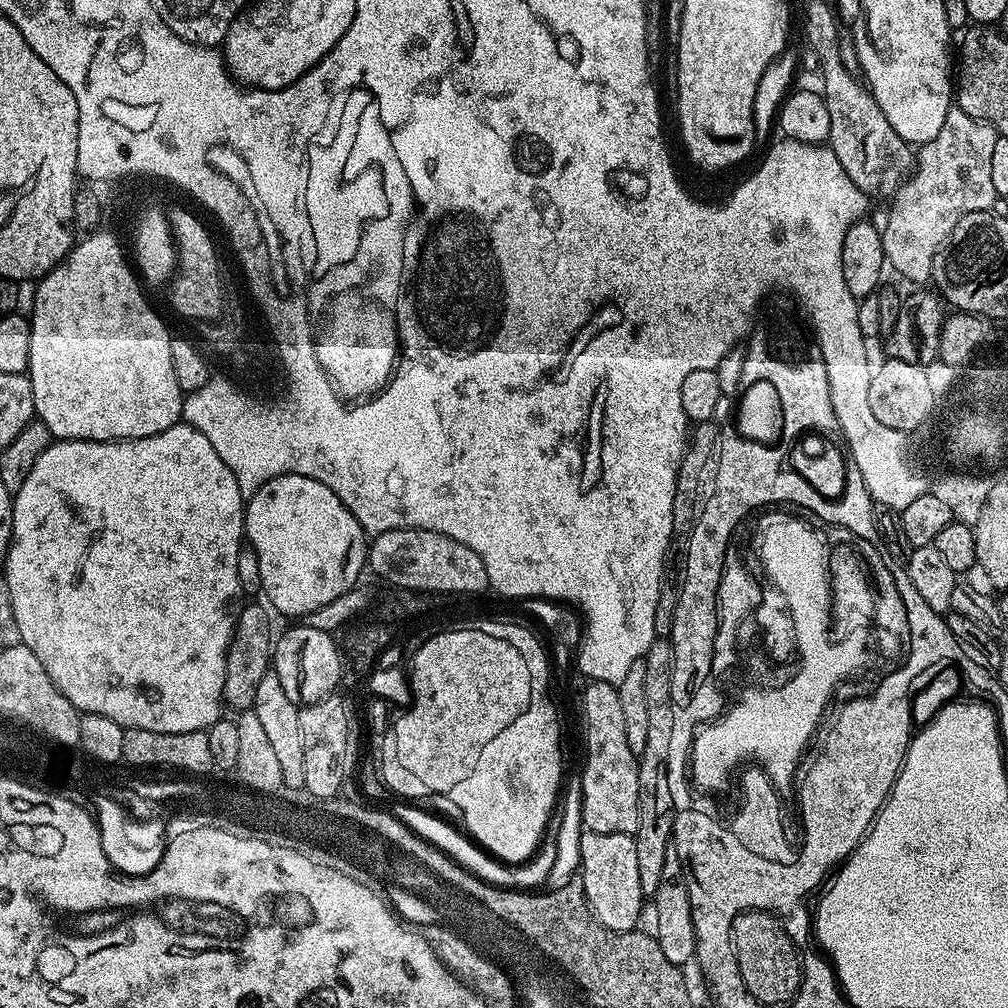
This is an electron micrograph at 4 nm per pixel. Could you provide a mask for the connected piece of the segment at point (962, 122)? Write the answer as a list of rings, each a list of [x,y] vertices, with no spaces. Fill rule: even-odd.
[[[953,106],[946,114],[946,122],[942,122],[942,130],[938,130],[937,137],[919,145],[915,153],[915,168],[909,179],[897,189],[895,196],[891,197],[892,209],[888,212],[888,221],[882,224],[880,234],[887,267],[891,271],[893,268],[902,279],[916,284],[912,286],[924,286],[931,281],[934,258],[950,238],[954,226],[958,226],[966,214],[987,212],[997,207],[998,197],[990,178],[990,161],[997,135],[994,126],[978,118],[970,118],[970,114]]]

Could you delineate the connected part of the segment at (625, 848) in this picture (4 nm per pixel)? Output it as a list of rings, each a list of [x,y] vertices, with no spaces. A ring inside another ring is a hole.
[[[587,830],[580,834],[580,871],[584,896],[593,916],[603,928],[611,932],[635,932],[646,897],[642,882],[638,882],[638,850],[633,837],[626,834],[594,834]]]

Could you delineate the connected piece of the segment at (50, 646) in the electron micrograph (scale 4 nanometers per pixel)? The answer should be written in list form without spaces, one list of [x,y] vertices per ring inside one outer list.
[[[186,423],[175,424],[166,430],[162,430],[153,436],[138,438],[137,440],[56,440],[49,448],[42,450],[38,462],[34,462],[34,470],[26,474],[26,482],[14,493],[12,502],[12,517],[14,526],[12,527],[12,545],[8,551],[6,562],[2,566],[3,571],[8,571],[8,576],[12,579],[12,616],[16,619],[16,632],[19,643],[26,645],[30,650],[34,650],[34,658],[44,656],[42,666],[52,664],[50,678],[56,677],[58,672],[76,672],[76,686],[64,696],[72,702],[79,713],[89,712],[90,714],[102,714],[102,718],[111,718],[125,728],[137,728],[138,730],[154,730],[158,734],[186,734],[187,732],[202,732],[218,722],[222,717],[222,701],[224,698],[224,683],[226,682],[226,658],[229,656],[229,644],[232,641],[233,632],[236,629],[236,622],[240,617],[242,607],[242,593],[238,582],[238,550],[241,544],[245,543],[244,535],[244,506],[246,497],[238,486],[238,478],[218,458],[218,450],[210,446],[210,441],[194,426]]]

